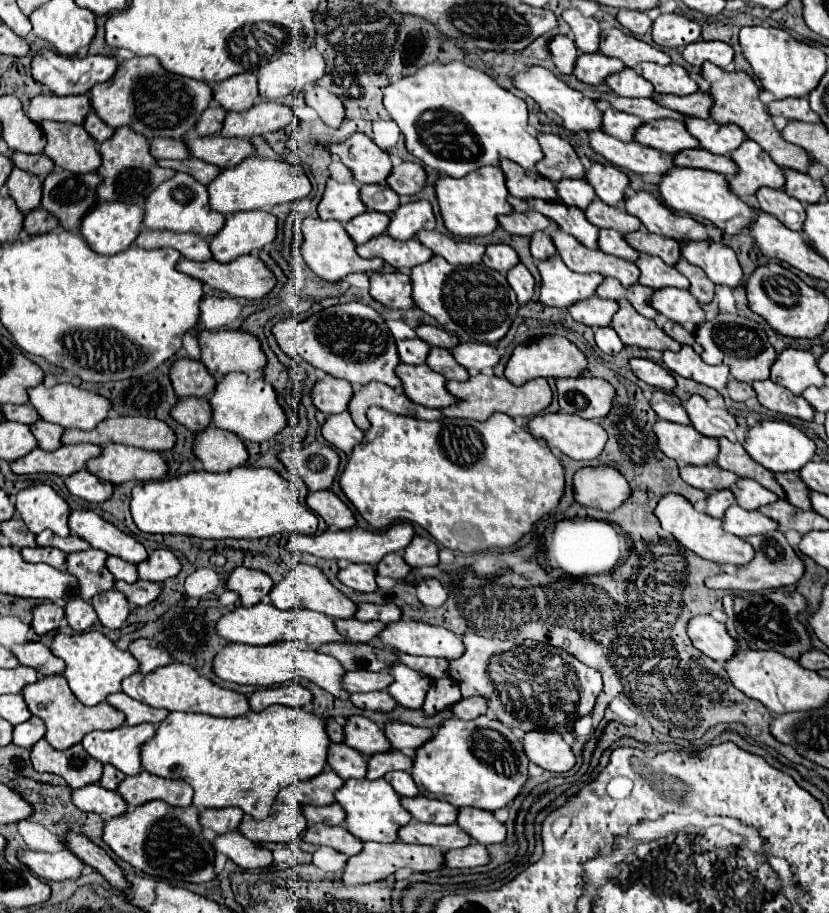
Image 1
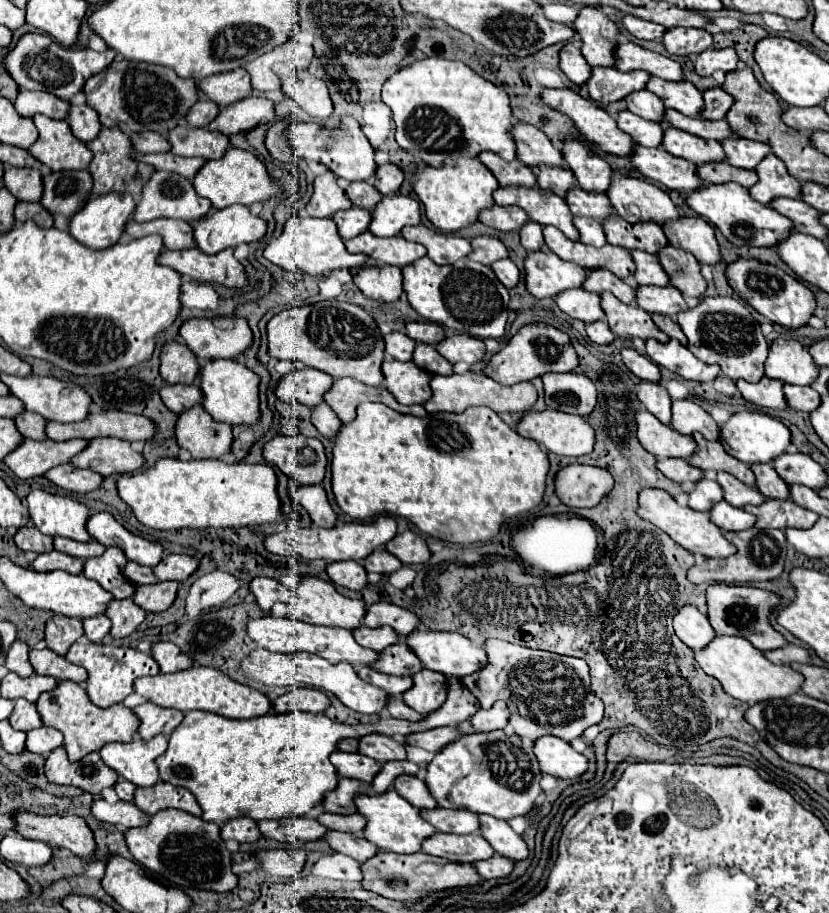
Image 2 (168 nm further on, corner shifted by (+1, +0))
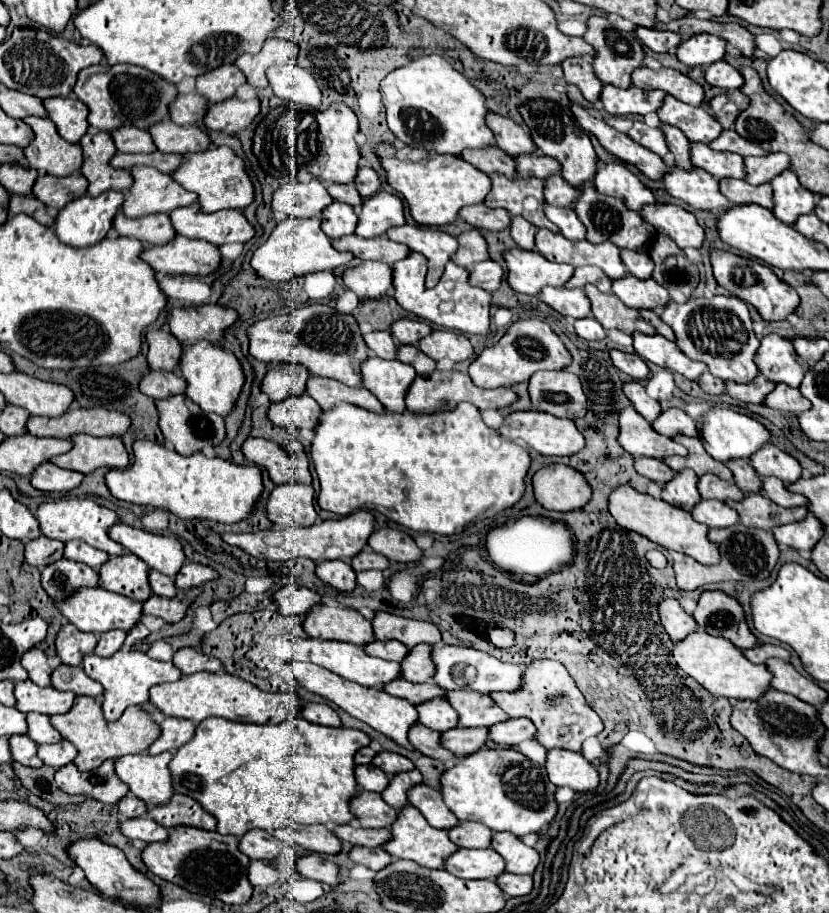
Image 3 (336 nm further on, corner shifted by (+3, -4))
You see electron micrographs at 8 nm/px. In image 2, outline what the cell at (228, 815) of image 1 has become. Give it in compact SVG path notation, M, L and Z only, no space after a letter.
M231 818L221 826L221 838L223 840L237 840L237 842L255 842L259 838L259 830L255 820L251 818Z

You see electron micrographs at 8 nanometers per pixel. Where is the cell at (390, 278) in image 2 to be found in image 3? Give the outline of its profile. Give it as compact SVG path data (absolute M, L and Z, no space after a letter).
M361 262L345 270L343 282L359 298L377 298L393 288L391 266L383 262Z

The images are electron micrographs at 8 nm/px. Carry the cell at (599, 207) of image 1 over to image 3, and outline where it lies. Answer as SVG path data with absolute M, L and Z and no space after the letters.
M553 174L549 178L545 178L545 202L553 204L553 206L573 206L573 200L577 198L579 190L569 186L561 174Z

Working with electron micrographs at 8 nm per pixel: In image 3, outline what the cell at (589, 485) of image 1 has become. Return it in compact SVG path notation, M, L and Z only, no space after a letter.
M549 464L541 470L537 470L533 474L533 494L535 500L547 508L547 510L557 510L557 512L571 512L577 510L581 506L585 506L585 502L589 500L589 488L585 486L585 478L581 478L581 474L565 464Z

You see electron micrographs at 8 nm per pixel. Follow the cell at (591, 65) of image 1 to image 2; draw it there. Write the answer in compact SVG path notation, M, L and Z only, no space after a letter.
M595 66L585 86L589 90L589 96L597 104L609 104L609 102L625 98L627 94L631 94L631 90L643 90L647 78L649 74L643 70L619 72L617 68Z

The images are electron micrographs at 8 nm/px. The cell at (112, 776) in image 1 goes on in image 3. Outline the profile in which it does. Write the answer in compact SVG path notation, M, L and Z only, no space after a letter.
M131 792L119 802L119 814L121 814L121 820L129 820L129 818L139 818L143 816L147 810L145 802L141 802L137 796L133 796Z

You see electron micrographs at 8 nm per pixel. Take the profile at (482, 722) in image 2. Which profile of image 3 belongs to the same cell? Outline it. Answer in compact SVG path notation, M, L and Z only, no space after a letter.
M513 718L511 722L501 722L489 728L489 736L495 744L519 746L523 740L535 740L537 728L527 718Z

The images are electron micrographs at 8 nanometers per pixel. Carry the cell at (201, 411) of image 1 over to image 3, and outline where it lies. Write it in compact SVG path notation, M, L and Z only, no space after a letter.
M149 370L139 380L139 388L143 394L151 398L169 398L175 394L185 392L185 380L179 372L165 372L165 370Z

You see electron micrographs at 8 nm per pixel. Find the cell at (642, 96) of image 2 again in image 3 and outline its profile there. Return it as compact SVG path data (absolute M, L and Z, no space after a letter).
M661 124L659 128L665 130L665 138L669 144L669 150L675 156L675 166L681 166L683 170L691 170L691 142L685 138L685 134L681 134L681 130L677 130L675 126L665 126Z

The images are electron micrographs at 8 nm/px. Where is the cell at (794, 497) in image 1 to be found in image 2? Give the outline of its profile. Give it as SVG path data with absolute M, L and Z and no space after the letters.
M759 464L751 466L751 470L757 476L757 488L765 498L775 498L775 500L787 500L789 496L789 486L783 482L783 478L777 474L777 470L771 464Z

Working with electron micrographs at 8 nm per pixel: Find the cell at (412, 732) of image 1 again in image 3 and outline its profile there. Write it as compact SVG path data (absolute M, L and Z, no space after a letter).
M457 728L457 730L447 730L443 732L445 748L453 750L457 756L469 756L481 748L487 746L489 742L489 728Z

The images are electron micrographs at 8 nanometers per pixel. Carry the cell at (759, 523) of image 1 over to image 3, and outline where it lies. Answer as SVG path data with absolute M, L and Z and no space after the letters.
M701 500L691 510L693 518L709 528L725 528L737 524L737 512L721 500Z

